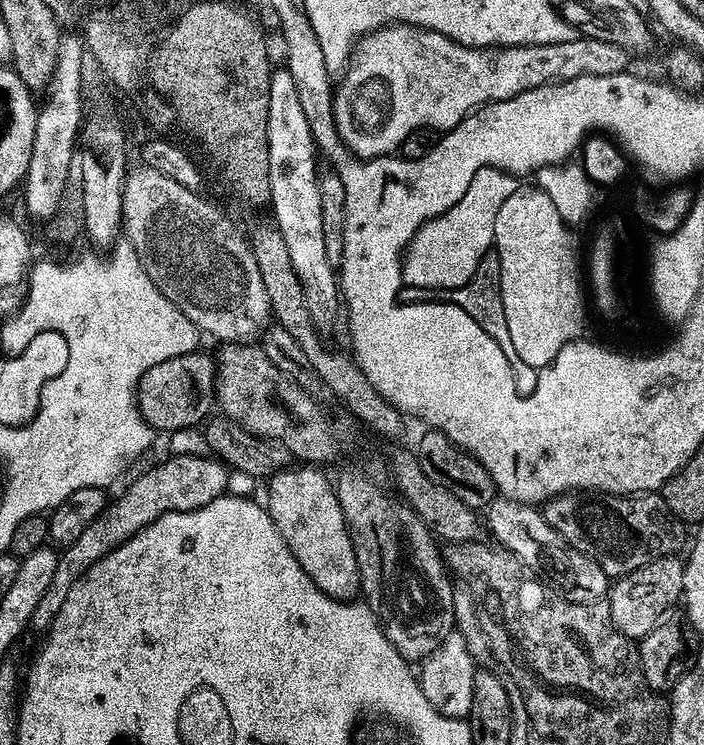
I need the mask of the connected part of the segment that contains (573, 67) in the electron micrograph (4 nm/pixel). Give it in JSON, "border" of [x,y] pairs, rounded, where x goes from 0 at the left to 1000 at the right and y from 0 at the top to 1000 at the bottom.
{"border":[[[558,30],[511,50],[493,87],[496,91],[476,114],[469,144],[482,192],[489,192],[499,208],[516,216],[531,215],[536,209],[561,205],[568,192],[595,172],[643,172],[668,152],[697,140],[700,134],[723,134],[747,121],[790,109],[878,99],[891,93],[893,79],[895,71],[884,62],[872,62],[872,56],[855,56],[828,46],[818,47],[815,56],[669,64],[634,51],[626,43],[612,43],[609,38]]]}

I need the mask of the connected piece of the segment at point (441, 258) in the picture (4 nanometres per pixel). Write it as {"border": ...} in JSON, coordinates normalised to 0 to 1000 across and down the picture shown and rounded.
{"border":[[[683,221],[669,236],[669,247],[646,272],[638,275],[628,289],[608,295],[581,321],[568,354],[568,373],[584,388],[645,388],[655,387],[670,376],[678,357],[692,337],[700,332],[702,299],[709,278],[739,251],[737,240],[723,231],[716,231],[703,221]]]}

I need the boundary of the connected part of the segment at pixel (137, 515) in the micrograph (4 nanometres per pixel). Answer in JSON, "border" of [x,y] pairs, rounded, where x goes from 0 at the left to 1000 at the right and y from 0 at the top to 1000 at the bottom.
{"border":[[[244,609],[239,615],[240,617],[233,617],[229,623],[207,630],[165,672],[161,670],[152,678],[142,693],[126,701],[116,717],[111,718],[102,730],[95,732],[84,742],[82,765],[77,765],[77,776],[71,780],[71,787],[65,787],[65,797],[60,797],[60,803],[54,803],[54,813],[48,813],[48,824],[44,830],[47,839],[53,838],[58,846],[67,844],[74,836],[74,828],[88,821],[88,808],[94,808],[94,800],[102,795],[105,787],[112,785],[114,779],[128,765],[128,760],[143,756],[148,748],[156,746],[162,737],[173,734],[188,719],[196,718],[207,706],[213,706],[224,695],[230,695],[243,687],[273,689],[322,662],[322,642],[327,630],[317,617],[303,615],[300,611],[250,612]]]}

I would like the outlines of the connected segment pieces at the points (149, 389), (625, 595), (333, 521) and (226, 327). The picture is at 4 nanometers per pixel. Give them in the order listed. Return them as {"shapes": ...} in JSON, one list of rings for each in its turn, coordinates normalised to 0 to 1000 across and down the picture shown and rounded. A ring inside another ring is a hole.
{"shapes":[[[[288,470],[236,481],[224,491],[213,491],[193,519],[193,544],[202,561],[223,581],[243,583],[260,574],[288,570],[297,562],[307,534],[307,490]]],[[[942,746],[933,752],[926,752],[918,760],[901,765],[895,770],[879,774],[871,784],[875,785],[871,787],[869,796],[862,796],[861,804],[866,813],[872,840],[885,854],[913,856],[920,854],[923,846],[929,846],[929,840],[959,817],[955,816],[959,811],[967,809],[972,797],[972,758],[960,746]]],[[[411,626],[392,635],[379,646],[378,681],[438,774],[473,805],[500,808],[513,788],[511,760],[477,655],[455,634],[449,626]]],[[[189,224],[176,247],[175,315],[179,322],[182,317],[180,326],[196,341],[219,384],[224,384],[291,452],[303,451],[311,459],[357,458],[384,430],[381,396],[378,384],[372,384],[372,368],[366,368],[366,352],[361,352],[358,330],[348,313],[345,317],[315,281],[305,279],[281,259],[247,244],[247,239],[236,239],[236,234],[224,234],[224,228]]]]}

